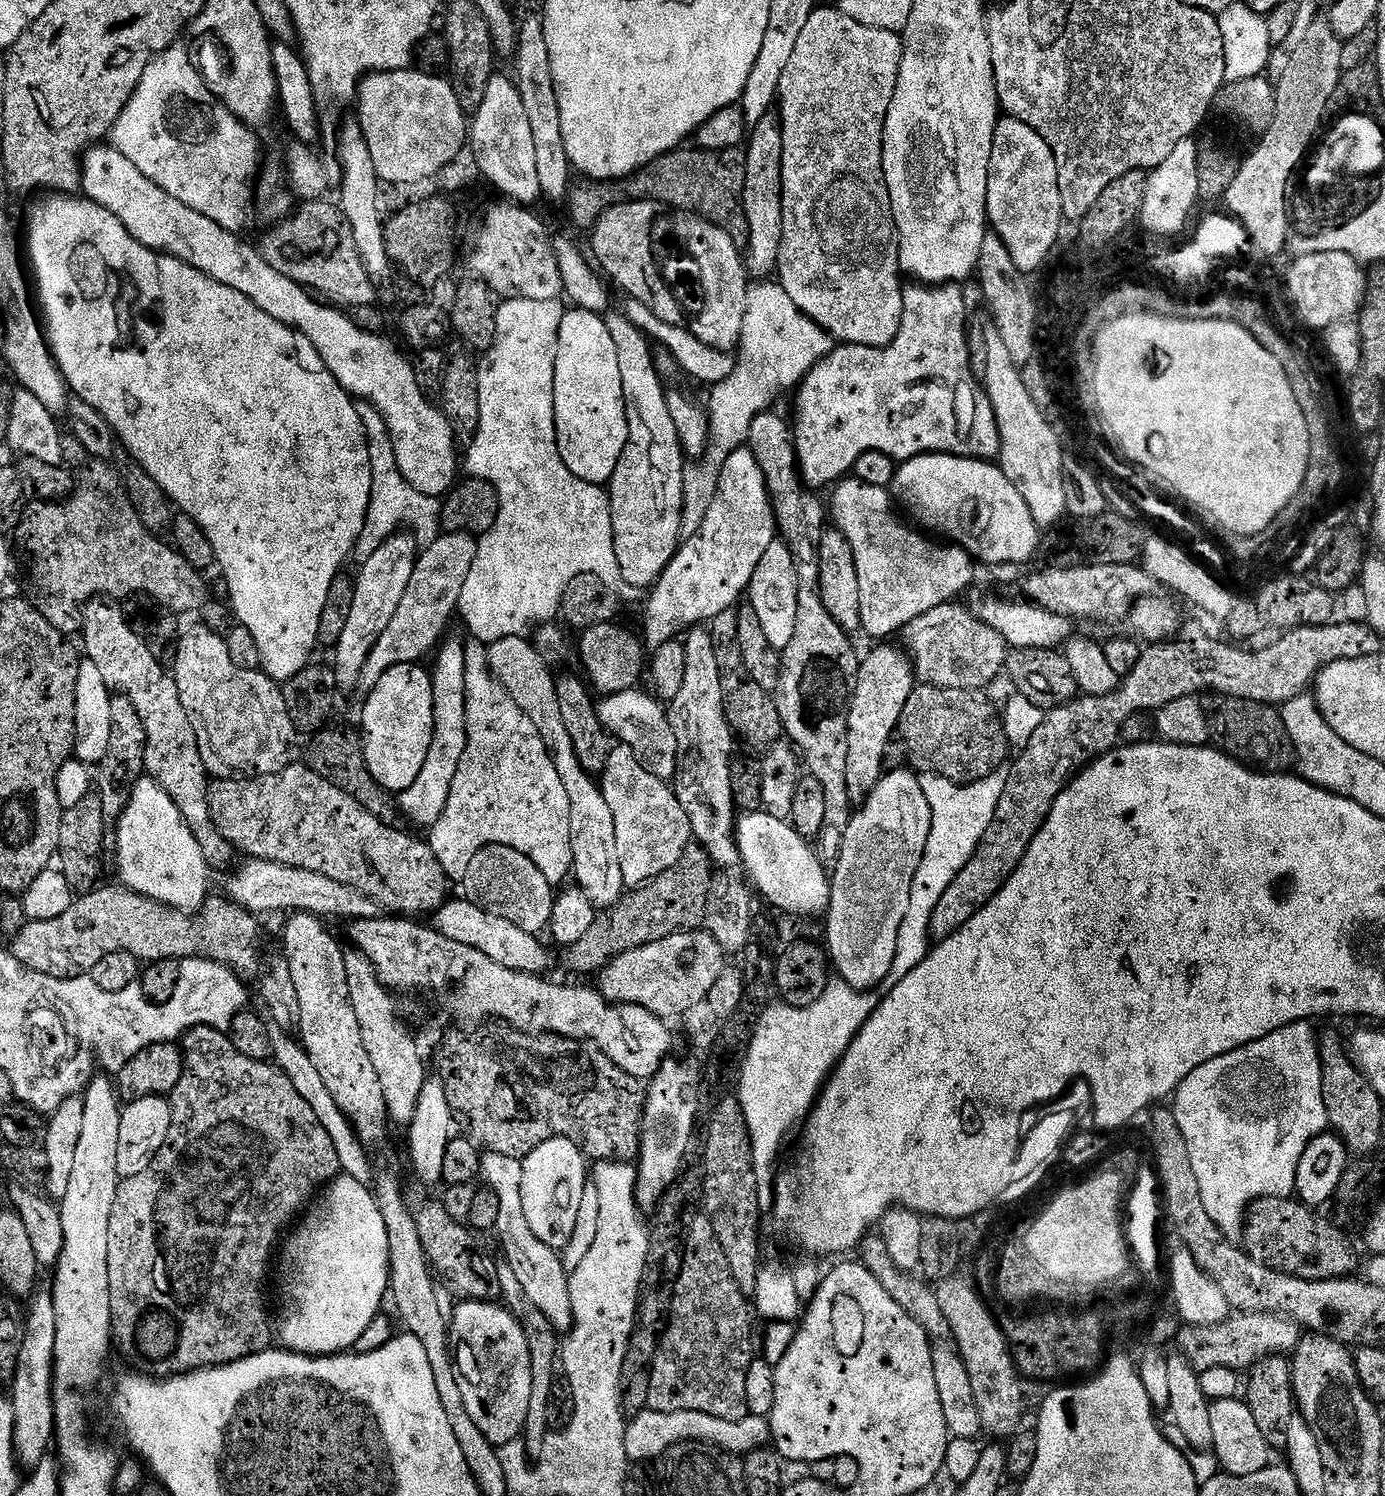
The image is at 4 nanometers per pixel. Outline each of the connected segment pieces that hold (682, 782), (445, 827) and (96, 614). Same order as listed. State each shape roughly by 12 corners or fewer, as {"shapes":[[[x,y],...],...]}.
{"shapes":[[[711,631],[666,708],[674,791],[713,865],[740,864],[734,733]],[[464,649],[468,745],[430,828],[462,882],[478,850],[563,885],[570,798],[534,722]],[[84,605],[83,655],[134,702],[145,773],[209,869],[234,849],[214,826],[197,725],[175,675],[125,609]]]}

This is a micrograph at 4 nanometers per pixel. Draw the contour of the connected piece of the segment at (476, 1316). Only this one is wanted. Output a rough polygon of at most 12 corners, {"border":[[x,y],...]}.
{"border":[[499,1303],[456,1304],[458,1390],[497,1446],[521,1439],[530,1346]]}

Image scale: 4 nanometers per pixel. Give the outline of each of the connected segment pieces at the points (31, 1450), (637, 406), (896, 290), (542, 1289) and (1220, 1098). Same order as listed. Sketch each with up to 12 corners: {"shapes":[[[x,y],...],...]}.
{"shapes":[[[26,1308],[10,1399],[14,1446],[37,1468],[56,1439],[56,1311]],[[606,323],[628,423],[610,481],[621,581],[682,543],[686,457],[649,338]],[[810,14],[782,74],[778,283],[900,329],[882,170],[903,39]],[[489,1151],[503,1263],[557,1333],[572,1330],[570,1274],[530,1230],[520,1160]],[[1282,1026],[1174,1093],[1229,1238],[1329,1127],[1318,1032]]]}

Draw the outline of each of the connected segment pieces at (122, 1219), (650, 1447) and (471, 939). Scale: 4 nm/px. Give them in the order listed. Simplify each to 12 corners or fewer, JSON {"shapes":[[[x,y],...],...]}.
{"shapes":[[[183,1037],[110,1210],[114,1344],[273,1347],[268,1267],[342,1172],[275,1063]],[[645,1410],[624,1429],[629,1461],[659,1461],[695,1442],[751,1454],[770,1440],[765,1417],[726,1422],[701,1412]],[[466,898],[434,913],[436,931],[498,966],[547,973],[539,935]]]}

